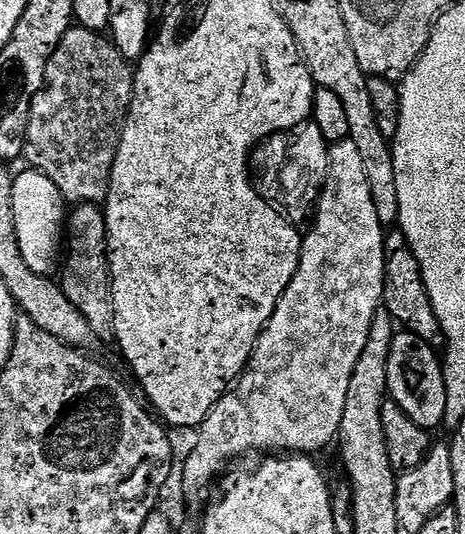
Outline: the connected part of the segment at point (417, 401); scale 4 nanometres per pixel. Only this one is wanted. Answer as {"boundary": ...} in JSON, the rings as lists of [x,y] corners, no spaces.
{"boundary":[[[405,331],[395,332],[392,351],[388,355],[389,400],[394,401],[407,417],[411,417],[420,428],[434,431],[446,420],[446,384],[442,374],[439,354],[422,337]]]}

